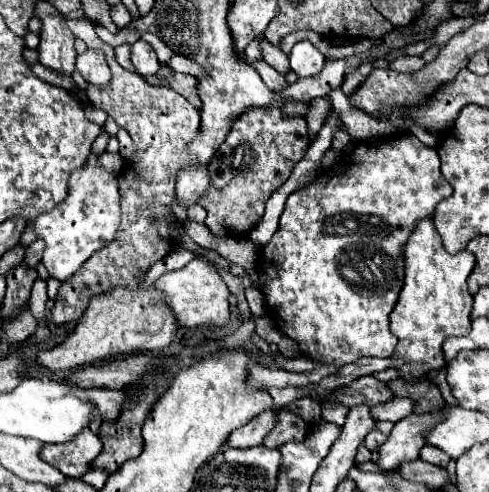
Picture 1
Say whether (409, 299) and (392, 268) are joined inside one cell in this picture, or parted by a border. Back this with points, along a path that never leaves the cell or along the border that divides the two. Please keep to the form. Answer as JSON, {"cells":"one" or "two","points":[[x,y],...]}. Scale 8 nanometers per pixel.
{"cells":"two","points":[[394,352],[398,339],[390,332],[389,319],[403,288],[405,278],[404,248],[408,243],[409,237],[416,230],[418,222],[421,222]]}

